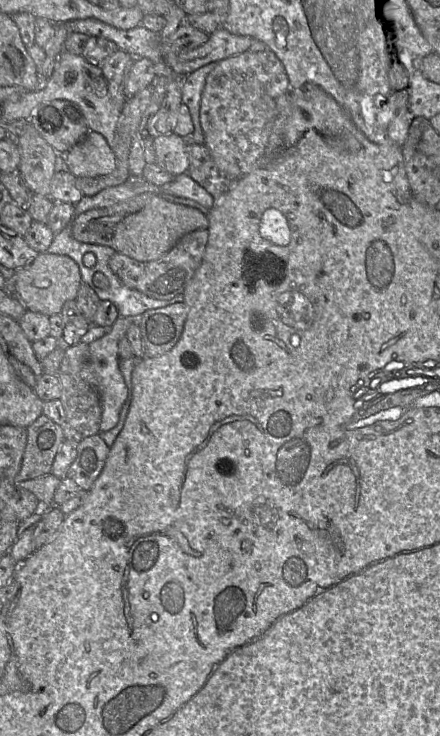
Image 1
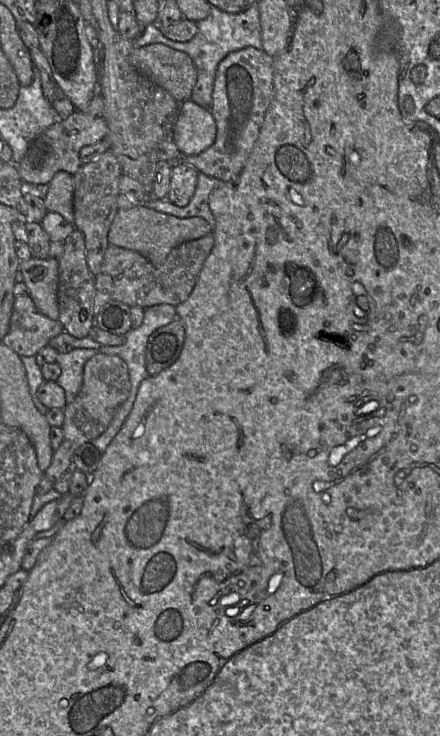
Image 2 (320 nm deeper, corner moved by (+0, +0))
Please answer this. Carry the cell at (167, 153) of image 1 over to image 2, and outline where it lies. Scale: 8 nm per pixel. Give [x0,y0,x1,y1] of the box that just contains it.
[167,164,198,207]

